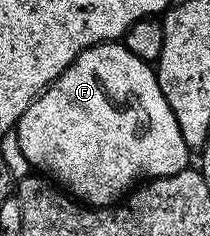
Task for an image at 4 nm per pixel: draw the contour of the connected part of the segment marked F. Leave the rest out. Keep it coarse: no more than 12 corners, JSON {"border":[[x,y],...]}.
{"border":[[83,50],[18,119],[71,197],[119,203],[191,163],[155,69]]}

